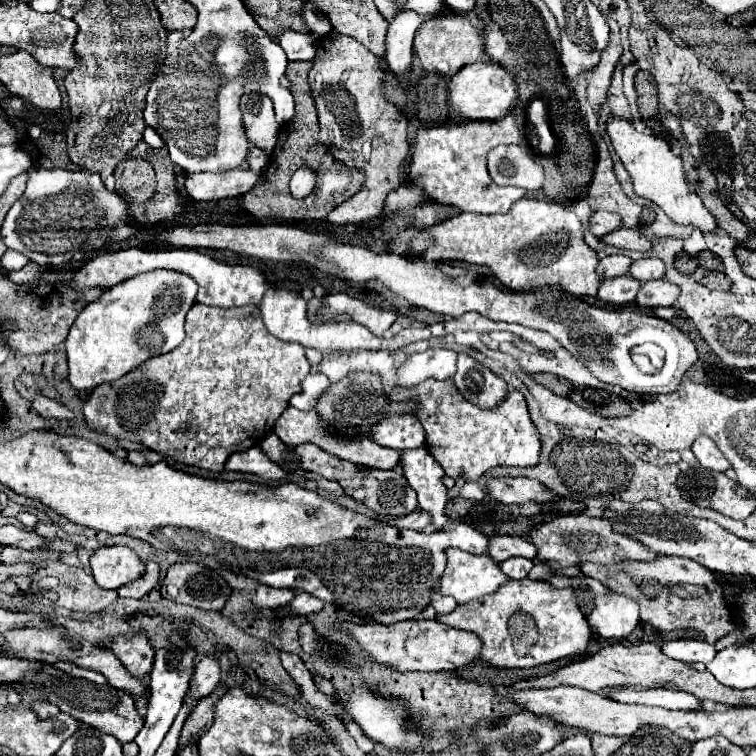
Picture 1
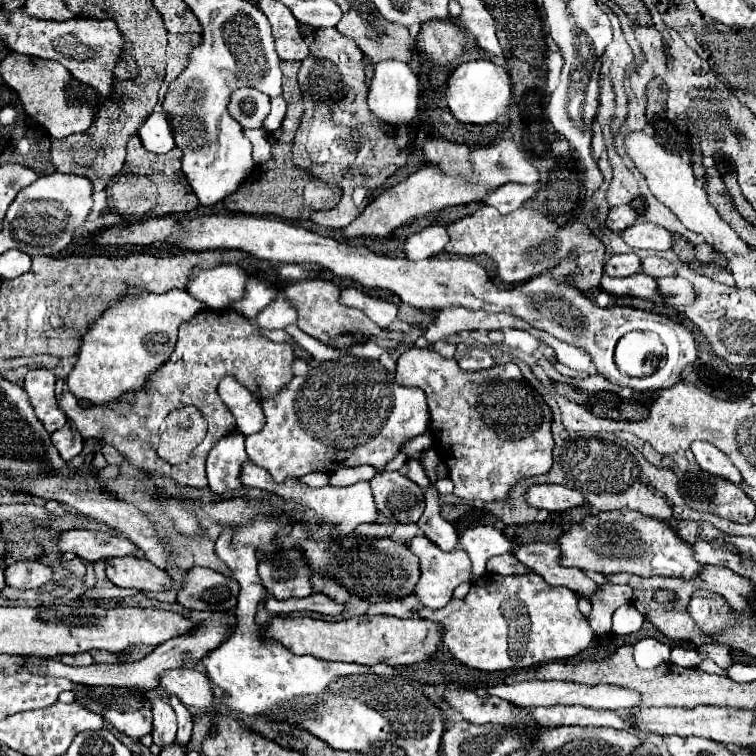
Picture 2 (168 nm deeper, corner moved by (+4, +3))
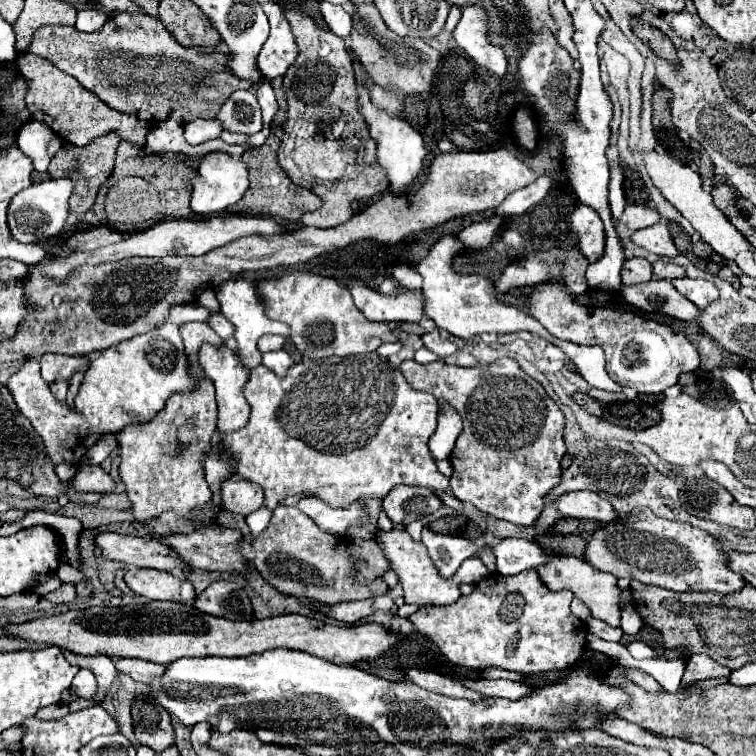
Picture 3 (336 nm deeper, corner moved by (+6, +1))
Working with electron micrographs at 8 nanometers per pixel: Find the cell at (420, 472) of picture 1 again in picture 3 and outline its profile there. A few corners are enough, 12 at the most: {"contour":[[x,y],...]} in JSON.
{"contour":[[423,528],[431,562],[451,578],[463,560],[481,550],[461,536]]}

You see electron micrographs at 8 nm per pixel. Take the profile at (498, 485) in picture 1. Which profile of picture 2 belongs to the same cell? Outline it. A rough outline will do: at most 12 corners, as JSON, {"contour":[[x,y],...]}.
{"contour":[[533,484],[525,502],[563,512],[583,504],[577,490],[561,484]]}

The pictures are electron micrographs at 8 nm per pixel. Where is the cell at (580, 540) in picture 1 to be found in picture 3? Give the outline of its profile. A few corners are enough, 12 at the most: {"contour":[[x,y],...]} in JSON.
{"contour":[[635,508],[589,564],[673,592],[735,594],[715,536]]}

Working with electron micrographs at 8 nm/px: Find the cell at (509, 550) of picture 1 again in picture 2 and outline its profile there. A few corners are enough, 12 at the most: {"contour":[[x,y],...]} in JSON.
{"contour":[[521,544],[511,552],[551,586],[587,598],[597,586],[579,568],[559,564],[557,544]]}

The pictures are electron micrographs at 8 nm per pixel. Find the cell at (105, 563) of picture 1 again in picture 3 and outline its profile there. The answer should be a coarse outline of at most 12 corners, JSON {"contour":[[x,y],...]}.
{"contour":[[127,568],[129,588],[149,600],[195,600],[189,580],[171,572]]}

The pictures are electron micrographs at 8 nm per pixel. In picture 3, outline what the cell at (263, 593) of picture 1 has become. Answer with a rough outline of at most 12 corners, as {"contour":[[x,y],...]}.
{"contour":[[295,506],[251,540],[257,572],[281,594],[321,604],[389,588],[357,582],[345,536]]}

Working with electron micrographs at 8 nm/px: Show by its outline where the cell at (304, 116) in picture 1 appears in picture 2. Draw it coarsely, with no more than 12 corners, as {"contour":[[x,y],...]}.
{"contour":[[297,60],[281,62],[287,114],[271,160],[225,198],[231,212],[307,220],[339,186],[293,164],[303,116]]}

